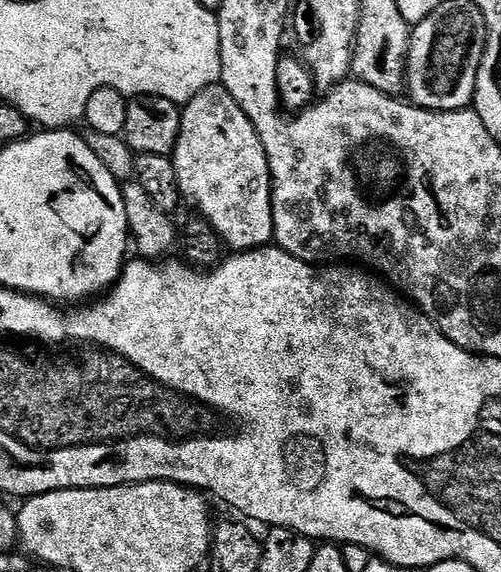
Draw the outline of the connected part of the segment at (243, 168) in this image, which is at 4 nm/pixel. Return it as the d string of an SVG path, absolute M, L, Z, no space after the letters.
M222 84L214 86L206 86L201 92L197 92L197 96L193 96L193 100L189 100L181 110L181 128L177 136L177 144L173 151L173 161L175 163L175 171L177 172L177 184L179 185L180 195L184 199L187 198L191 202L195 202L195 206L201 217L212 226L222 239L222 245L235 252L244 250L260 250L262 246L272 245L275 229L273 228L273 204L271 203L271 169L269 168L269 160L265 156L265 148L261 144L261 140L257 136L257 132L253 128L253 124L249 120L249 116L245 116L245 112L241 112L241 104L237 104L237 100L233 100L233 96L229 96Z

